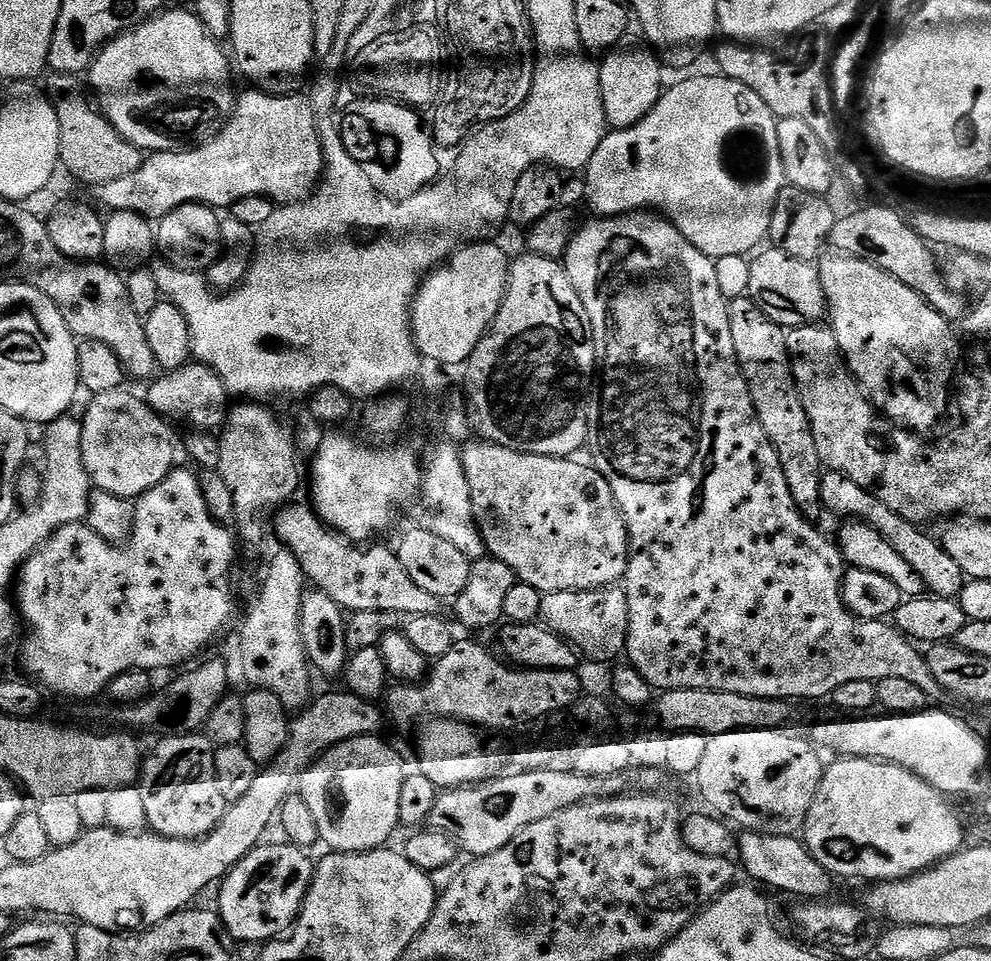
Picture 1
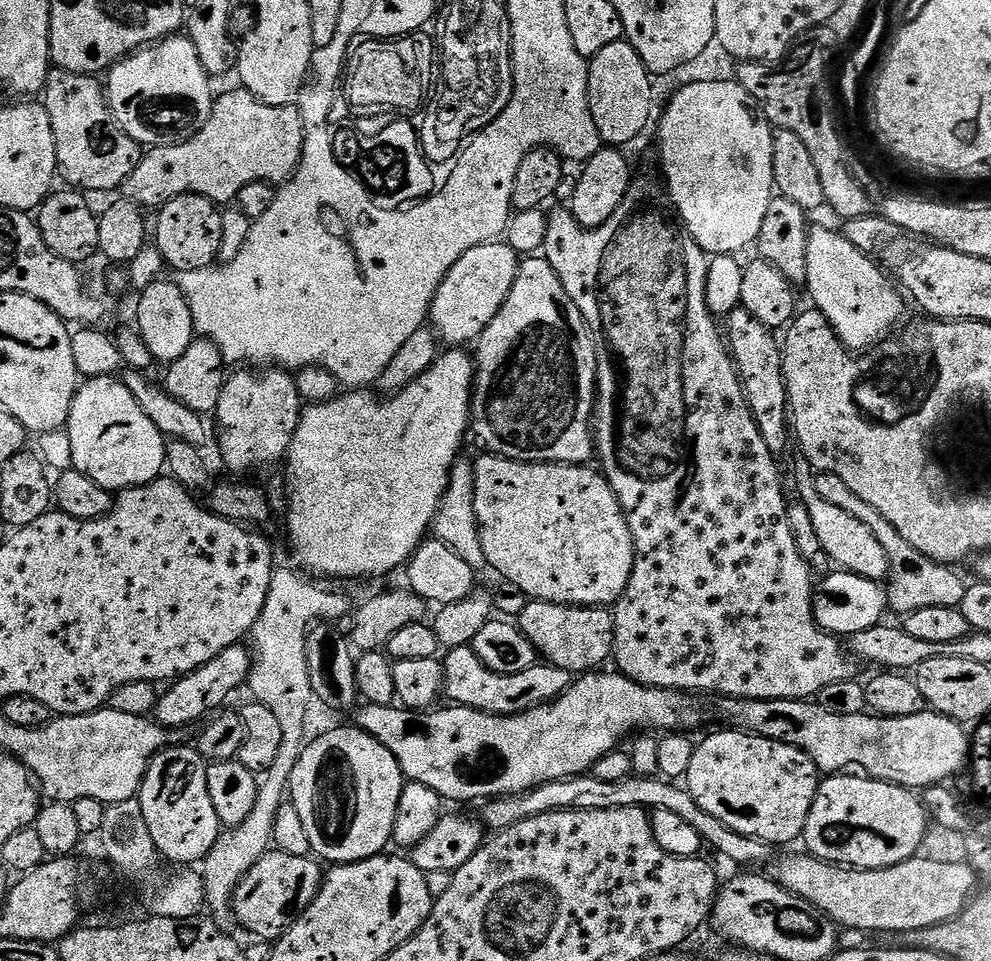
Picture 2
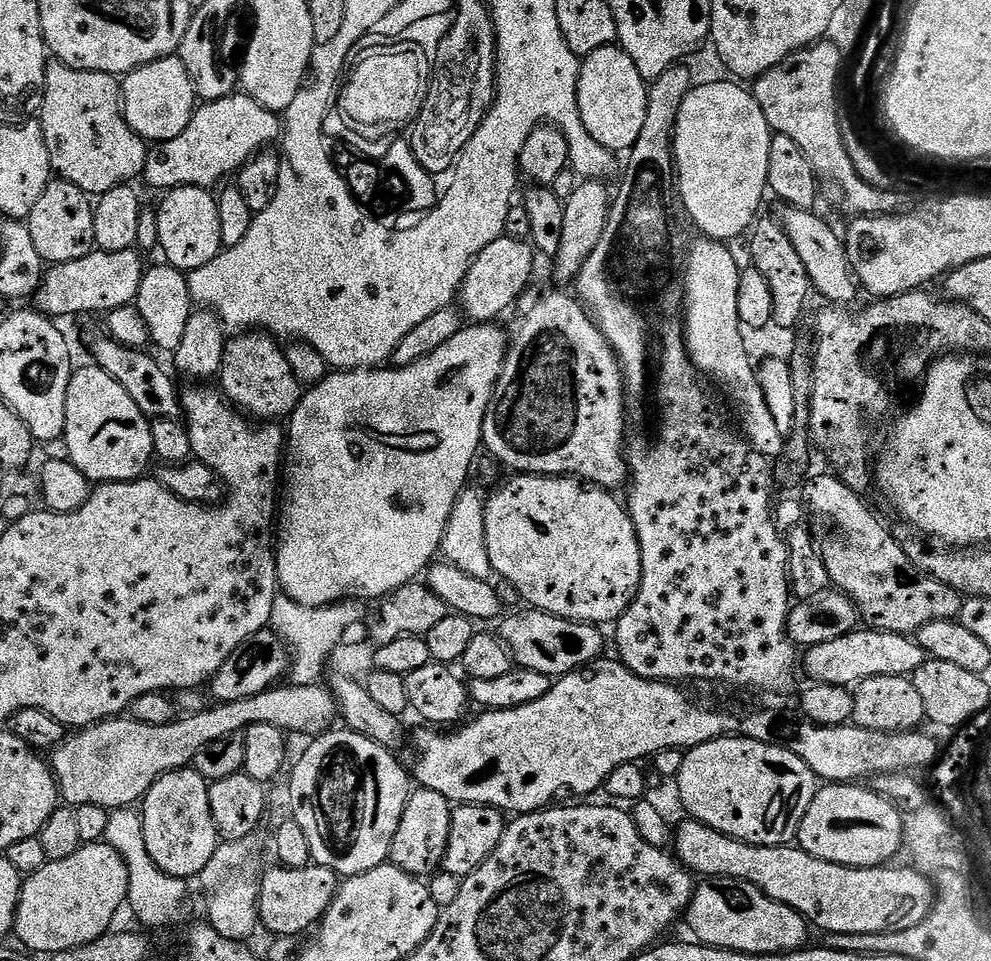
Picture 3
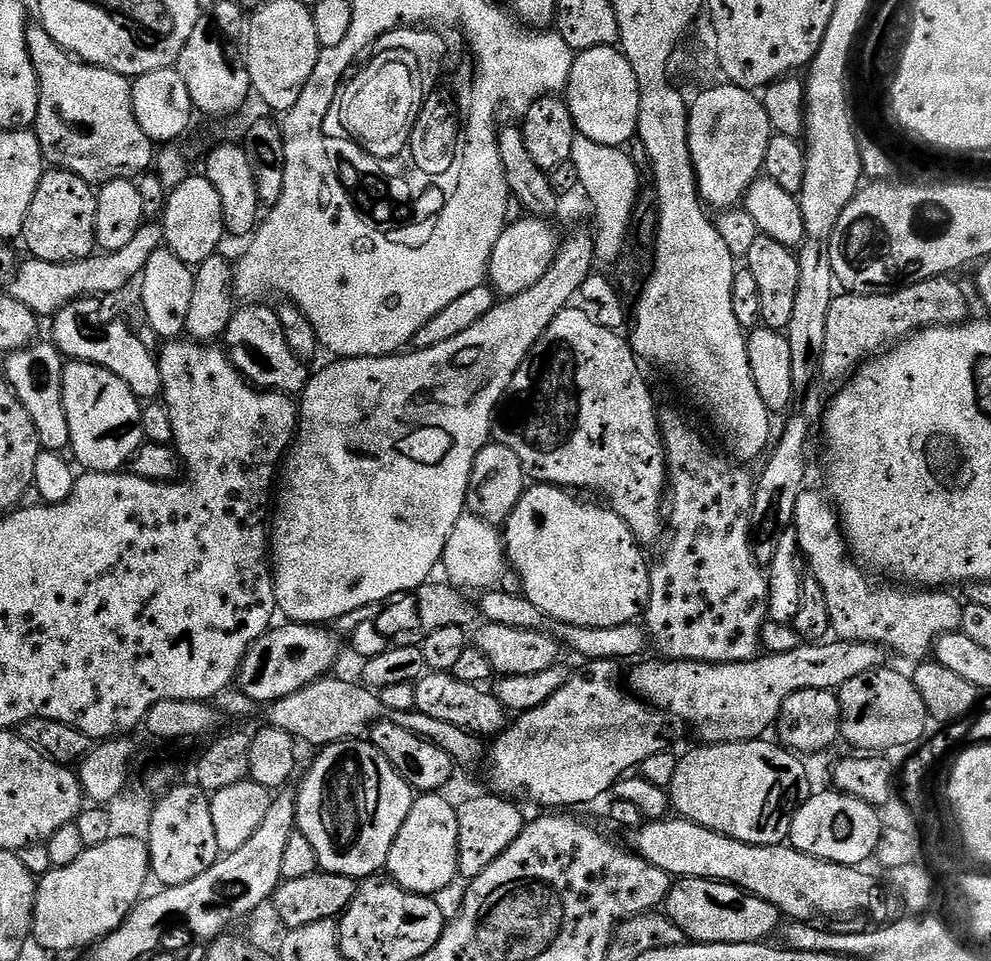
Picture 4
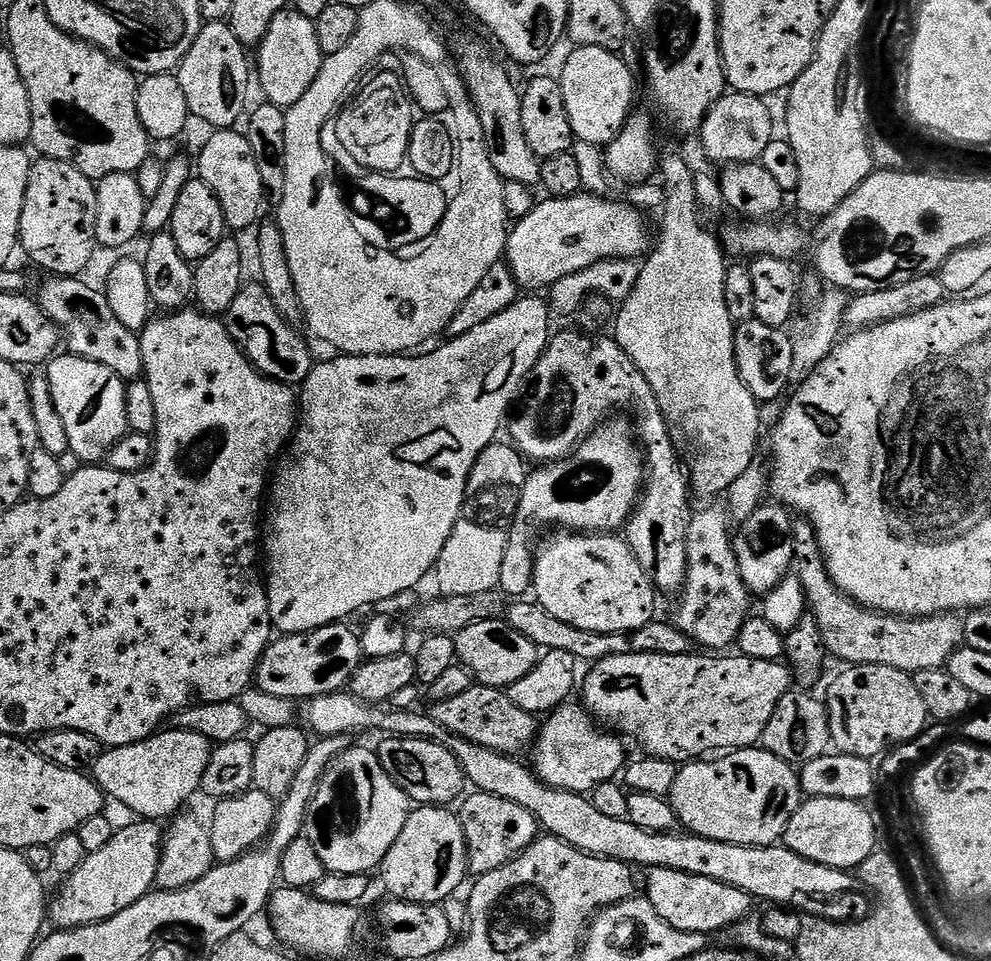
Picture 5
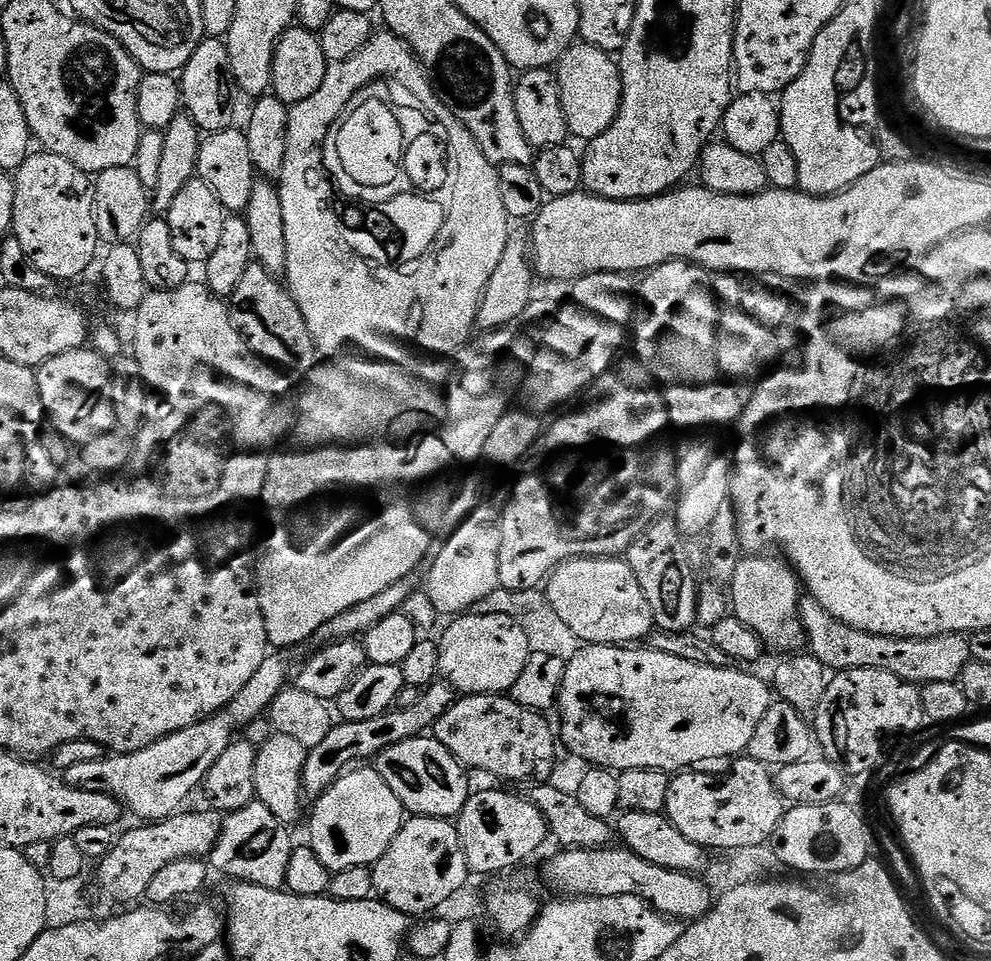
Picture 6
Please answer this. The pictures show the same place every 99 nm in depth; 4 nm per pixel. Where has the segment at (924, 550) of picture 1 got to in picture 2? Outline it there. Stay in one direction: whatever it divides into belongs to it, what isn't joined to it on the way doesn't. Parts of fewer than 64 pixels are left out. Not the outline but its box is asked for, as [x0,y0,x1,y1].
[815,472,966,614]

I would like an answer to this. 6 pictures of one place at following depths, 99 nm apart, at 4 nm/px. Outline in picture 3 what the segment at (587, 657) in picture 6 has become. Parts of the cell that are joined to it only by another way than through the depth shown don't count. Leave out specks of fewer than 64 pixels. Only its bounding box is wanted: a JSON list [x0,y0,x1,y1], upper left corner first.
[802,627,925,686]

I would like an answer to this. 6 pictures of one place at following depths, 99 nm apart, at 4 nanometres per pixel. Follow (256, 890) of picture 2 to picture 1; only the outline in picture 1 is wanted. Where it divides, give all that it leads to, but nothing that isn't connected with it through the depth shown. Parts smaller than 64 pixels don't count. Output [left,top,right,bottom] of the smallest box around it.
[218,842,314,943]

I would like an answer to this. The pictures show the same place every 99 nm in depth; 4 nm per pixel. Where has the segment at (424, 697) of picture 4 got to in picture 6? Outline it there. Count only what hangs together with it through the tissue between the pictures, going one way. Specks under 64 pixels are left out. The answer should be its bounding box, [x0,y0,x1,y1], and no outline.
[434,695,558,786]

